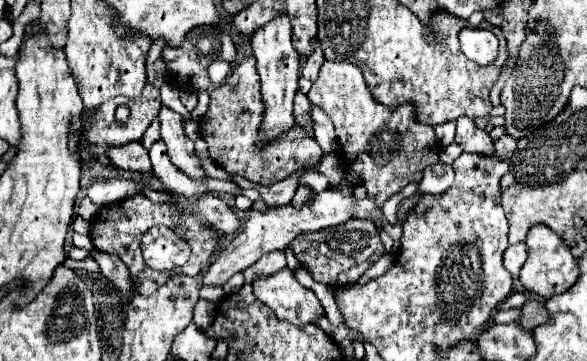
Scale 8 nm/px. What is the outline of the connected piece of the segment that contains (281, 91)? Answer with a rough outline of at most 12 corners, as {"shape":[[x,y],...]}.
{"shape":[[286,16],[250,46],[264,102],[256,146],[294,124],[300,56]]}

